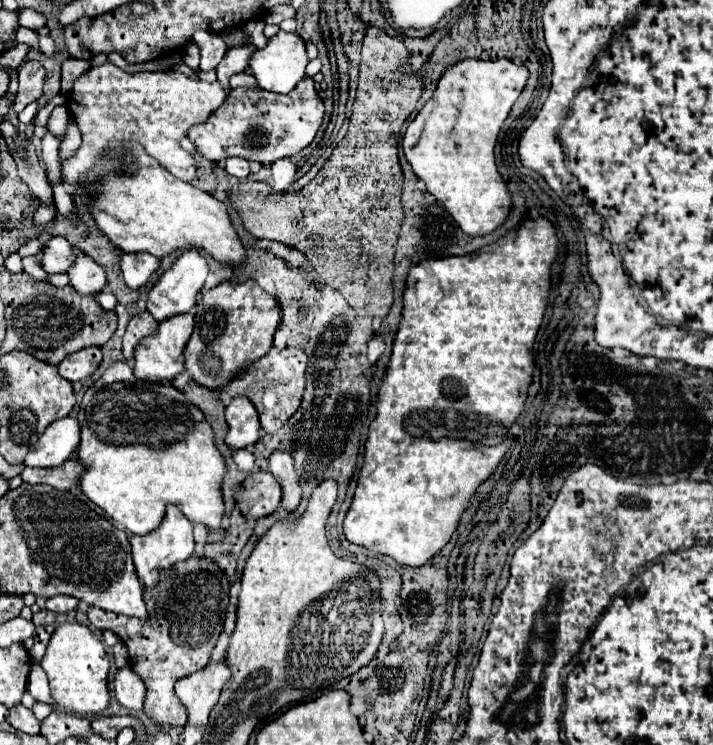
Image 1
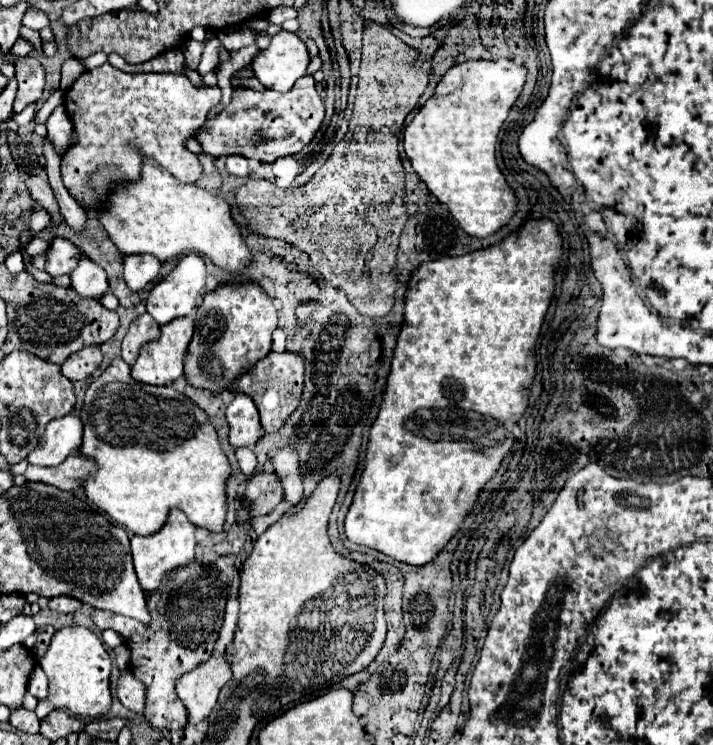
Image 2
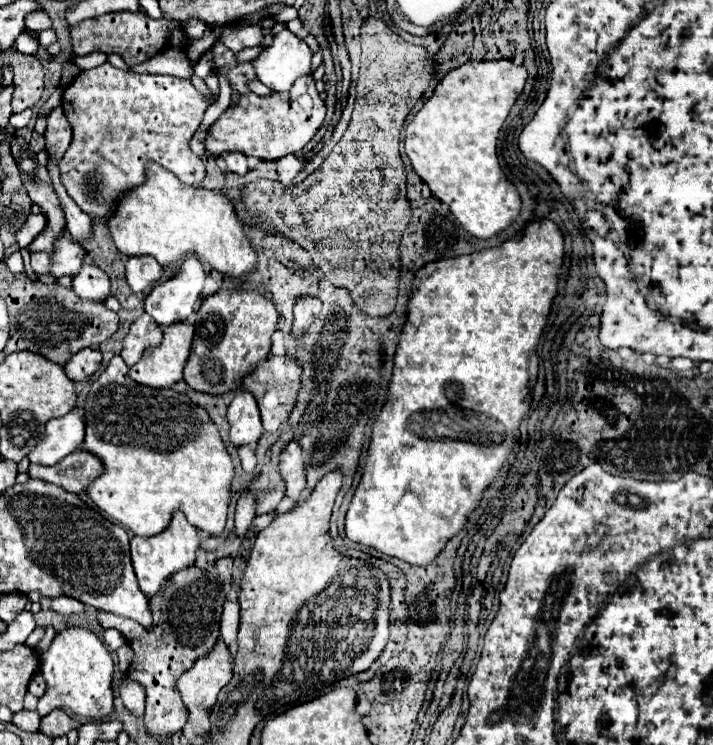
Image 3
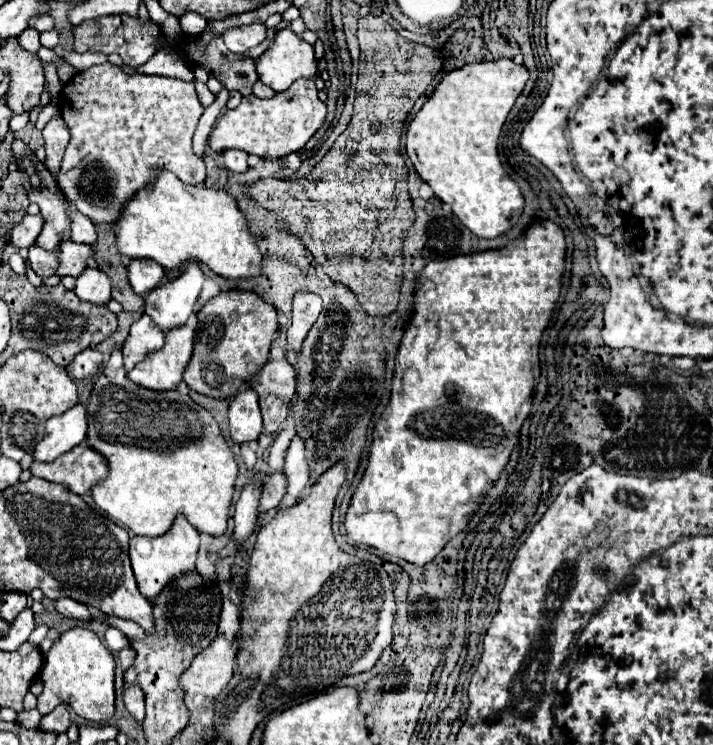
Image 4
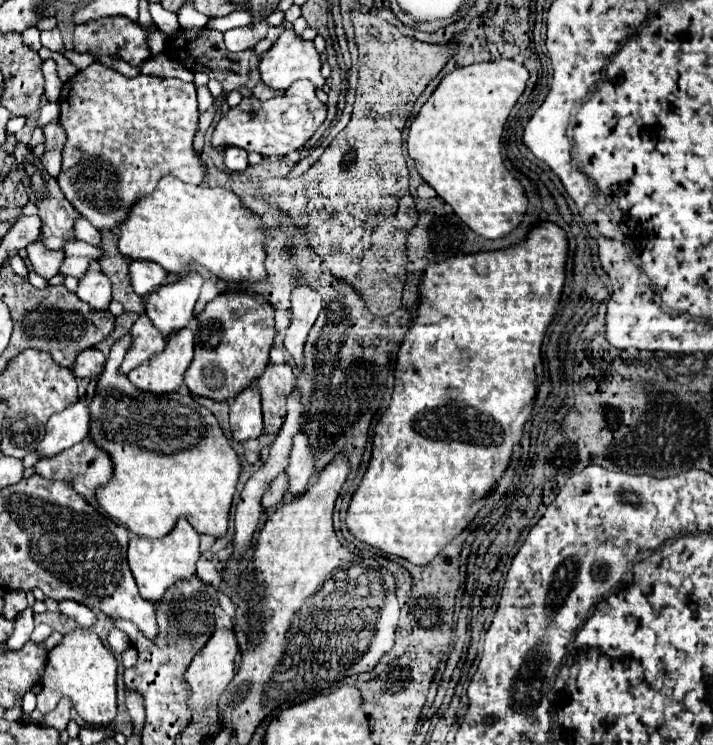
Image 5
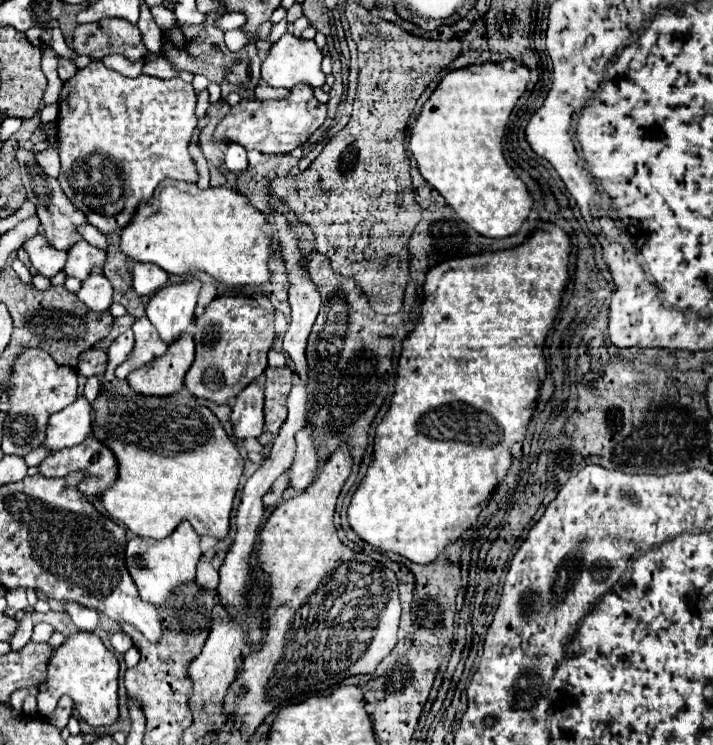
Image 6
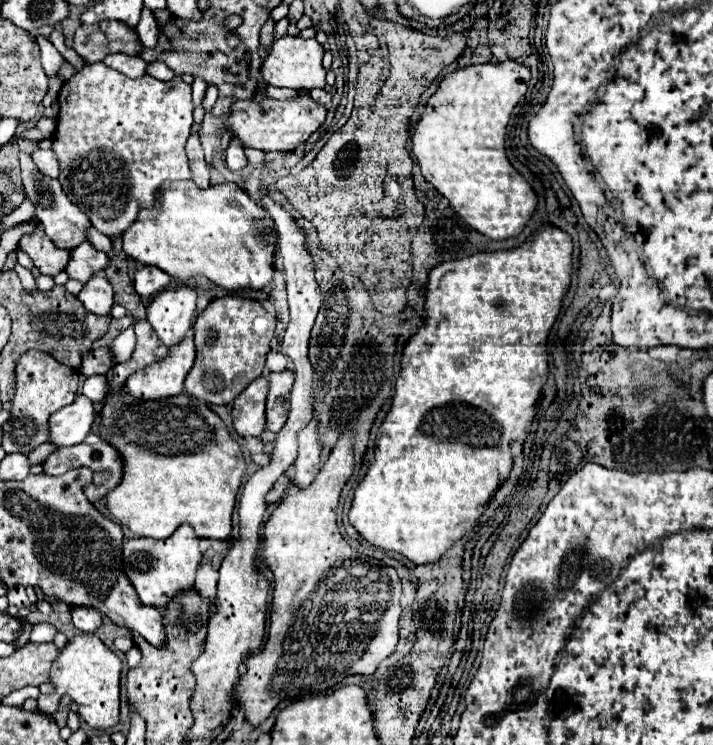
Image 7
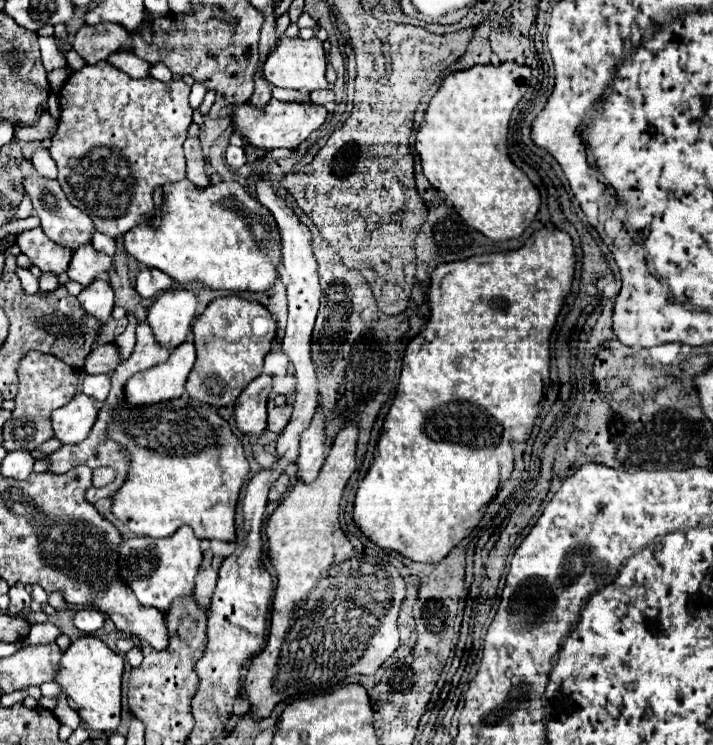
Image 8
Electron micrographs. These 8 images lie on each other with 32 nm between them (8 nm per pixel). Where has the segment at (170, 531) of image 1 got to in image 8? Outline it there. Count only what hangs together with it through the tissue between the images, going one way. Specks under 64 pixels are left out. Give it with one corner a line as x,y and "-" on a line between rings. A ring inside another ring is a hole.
182,526
170,538
130,538
122,542
120,560
118,560
118,574
132,588
138,602
144,606
152,606
162,614
168,612
176,598
190,596
194,592
194,578
202,564
202,550
200,540
194,536
192,528

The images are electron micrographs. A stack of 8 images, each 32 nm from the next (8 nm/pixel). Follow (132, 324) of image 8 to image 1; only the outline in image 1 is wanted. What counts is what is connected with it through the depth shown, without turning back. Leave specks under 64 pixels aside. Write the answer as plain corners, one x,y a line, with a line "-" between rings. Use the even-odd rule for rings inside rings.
116,360
86,390
78,420
82,424
78,458
88,464
80,488
124,530
142,536
154,532
164,520
168,504
176,504
194,524
220,528
224,518
222,480
228,466
216,448
206,416
180,390
172,384
152,386
136,380
132,368

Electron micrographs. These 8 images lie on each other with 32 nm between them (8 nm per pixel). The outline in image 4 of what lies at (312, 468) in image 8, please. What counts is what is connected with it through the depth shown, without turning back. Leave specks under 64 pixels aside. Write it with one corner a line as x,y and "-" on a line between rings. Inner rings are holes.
296,436
292,440
282,472
288,478
288,494
298,498
304,492
304,488
308,486
308,480
310,480
310,464
308,464
308,458
306,458
304,440
300,440
300,436

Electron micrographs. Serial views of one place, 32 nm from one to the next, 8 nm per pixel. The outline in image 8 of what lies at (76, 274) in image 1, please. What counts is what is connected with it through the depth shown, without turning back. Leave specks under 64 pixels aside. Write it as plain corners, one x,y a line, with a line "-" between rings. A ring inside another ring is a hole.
96,278
90,286
86,286
80,294
78,300
82,308
94,316
102,326
108,322
112,308
114,308
114,292
106,278

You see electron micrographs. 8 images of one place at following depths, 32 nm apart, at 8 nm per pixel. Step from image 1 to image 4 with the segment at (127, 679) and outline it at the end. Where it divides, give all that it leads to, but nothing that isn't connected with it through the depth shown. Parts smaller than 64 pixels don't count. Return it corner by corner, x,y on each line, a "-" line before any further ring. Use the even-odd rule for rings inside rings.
126,686
124,688
124,704
136,722
144,720
144,694
140,688

